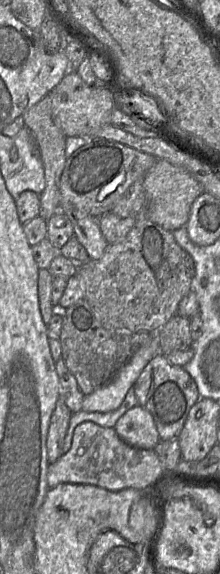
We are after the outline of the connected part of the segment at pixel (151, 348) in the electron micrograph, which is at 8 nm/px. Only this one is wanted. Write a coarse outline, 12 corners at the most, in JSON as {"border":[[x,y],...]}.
{"border":[[157,335],[106,386],[84,397],[82,411],[118,409],[145,366],[160,353]]}

